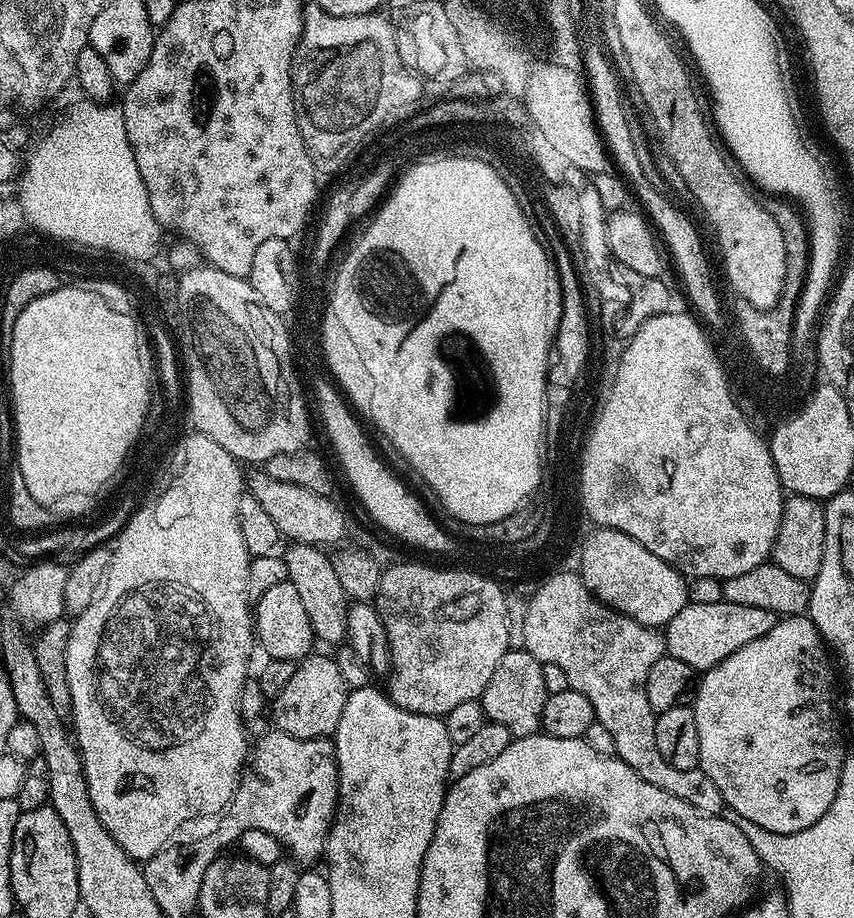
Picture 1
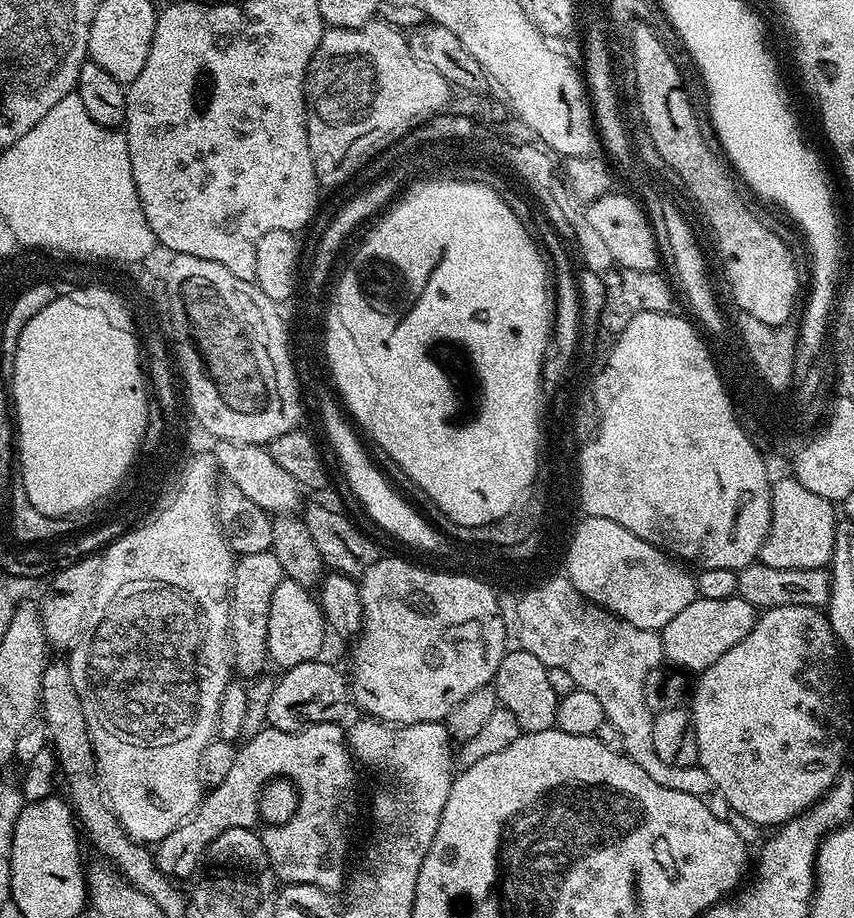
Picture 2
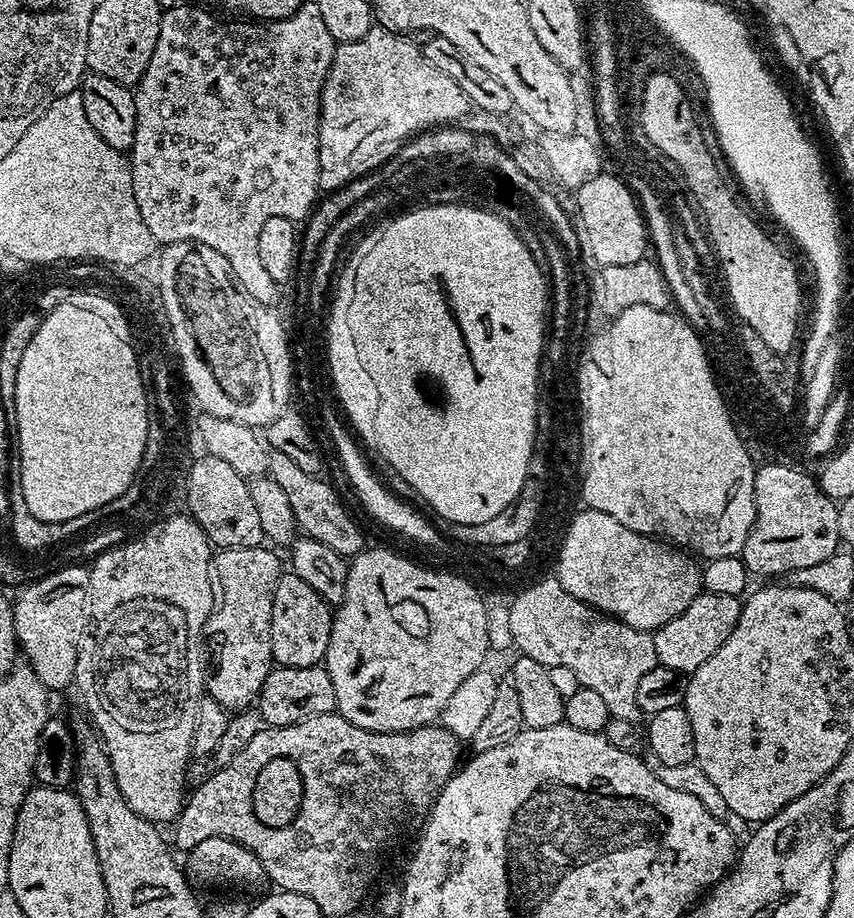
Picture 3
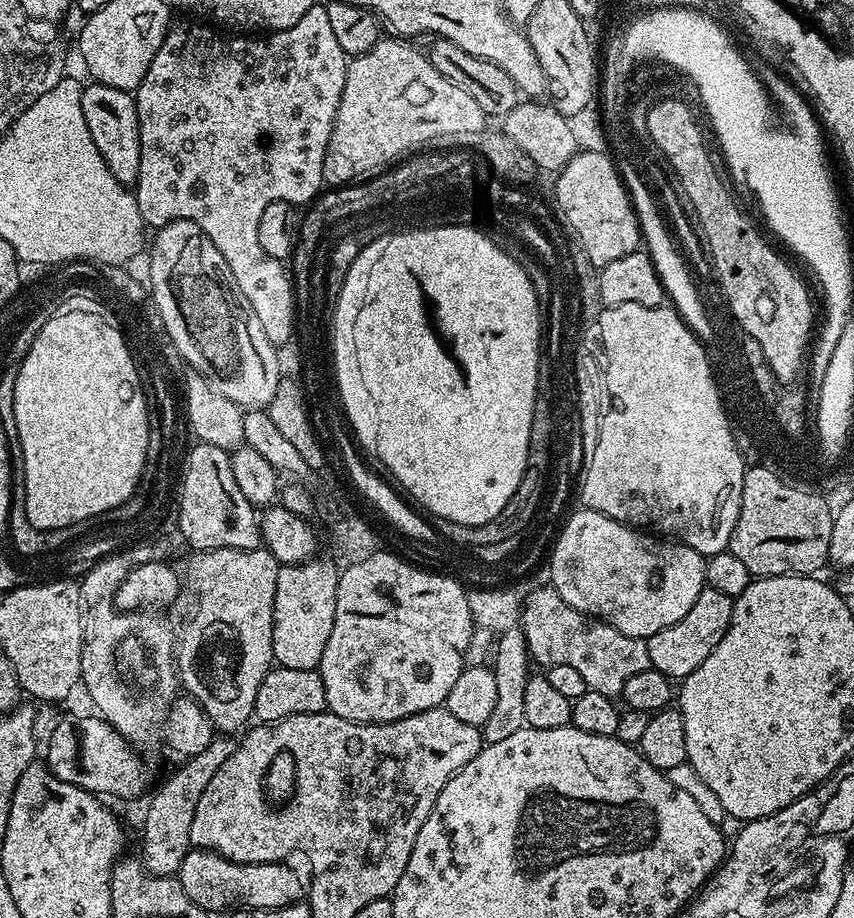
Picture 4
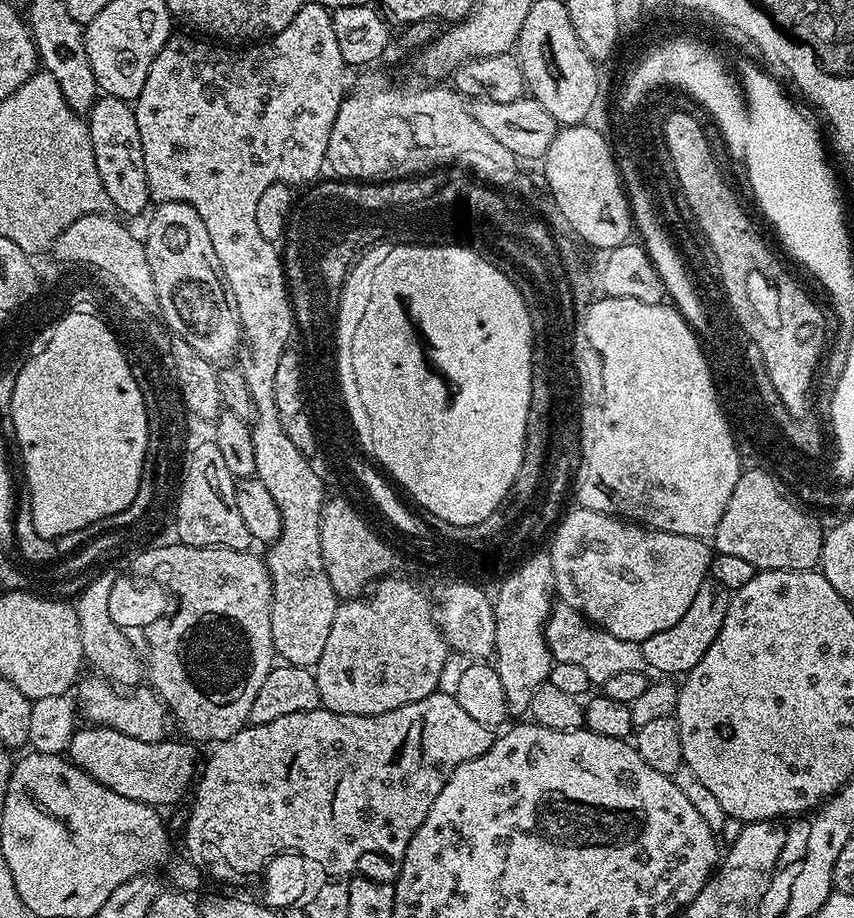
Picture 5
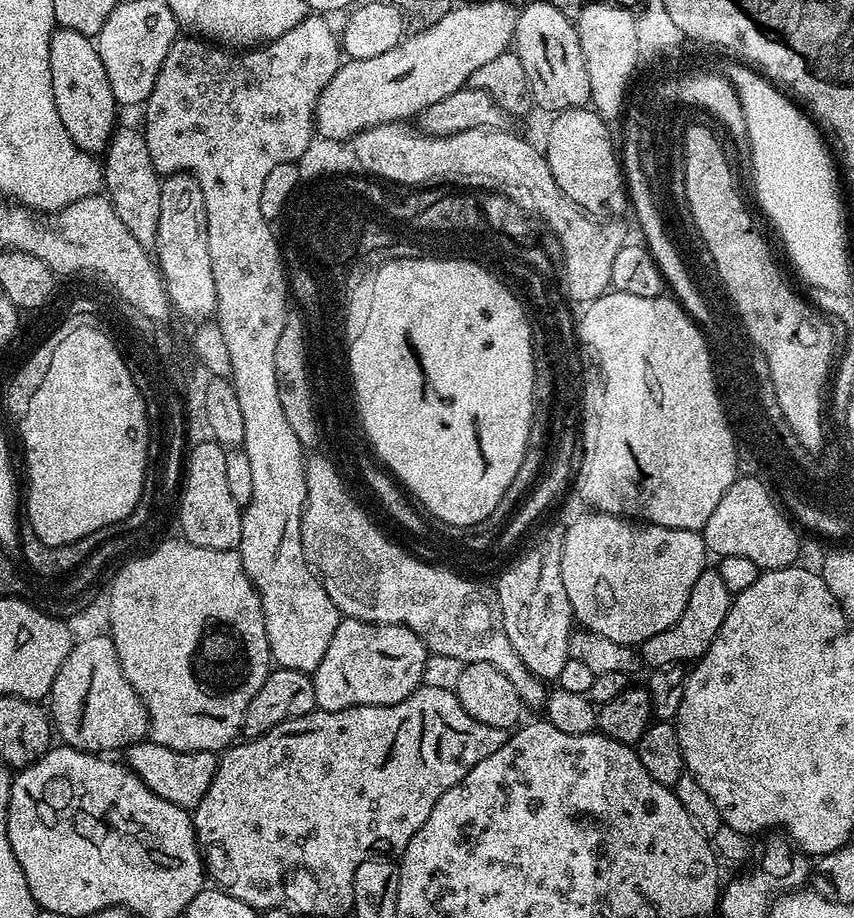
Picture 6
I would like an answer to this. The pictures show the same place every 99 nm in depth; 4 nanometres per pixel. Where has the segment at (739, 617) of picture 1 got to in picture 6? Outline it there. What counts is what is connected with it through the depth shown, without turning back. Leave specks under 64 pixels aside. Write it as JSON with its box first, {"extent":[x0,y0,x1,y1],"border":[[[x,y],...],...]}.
{"extent":[638,567,733,669],"border":[[[705,567],[702,574],[698,574],[698,582],[694,582],[694,590],[690,590],[690,598],[686,602],[686,610],[662,634],[654,634],[654,638],[646,638],[644,644],[639,645],[638,656],[641,661],[649,664],[648,668],[665,669],[668,665],[687,665],[695,662],[706,654],[710,642],[722,630],[722,622],[726,622],[726,614],[732,605],[733,593],[726,590],[722,578],[716,573],[715,567]]]}

